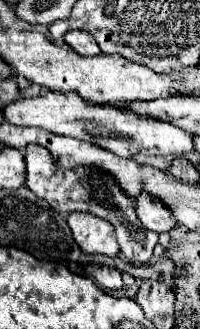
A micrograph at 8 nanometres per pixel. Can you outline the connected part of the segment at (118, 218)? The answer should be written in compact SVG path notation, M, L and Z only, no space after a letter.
M28 145L24 149L24 163L26 163L26 187L34 191L34 195L38 195L40 199L48 201L50 207L54 207L54 211L60 213L82 211L106 219L108 223L112 223L120 251L128 261L132 261L134 265L146 265L150 261L152 251L158 243L158 235L142 227L134 211L136 199L130 199L130 195L126 195L126 191L122 191L122 187L114 183L112 175L106 175L104 171L92 167L76 167L76 171L58 167L58 161L42 145Z

